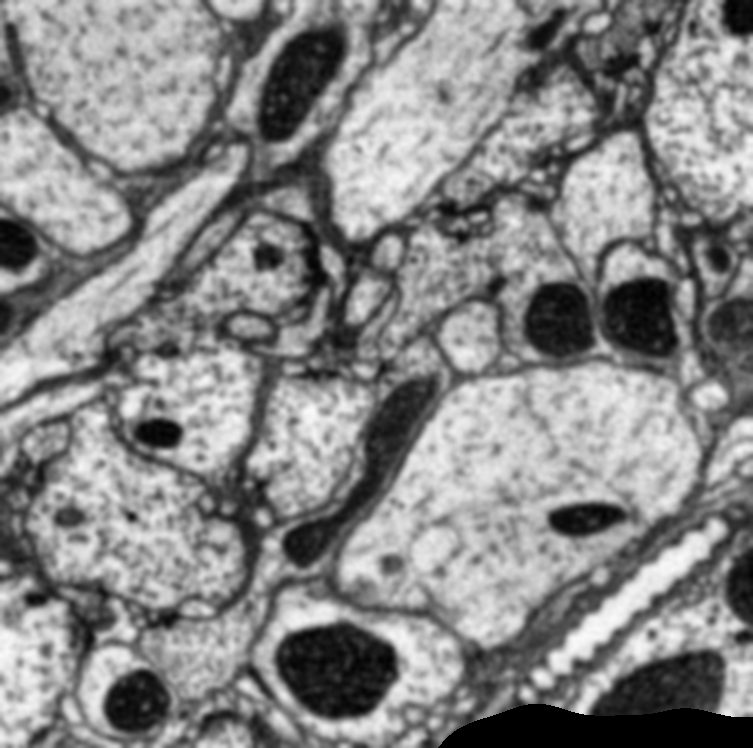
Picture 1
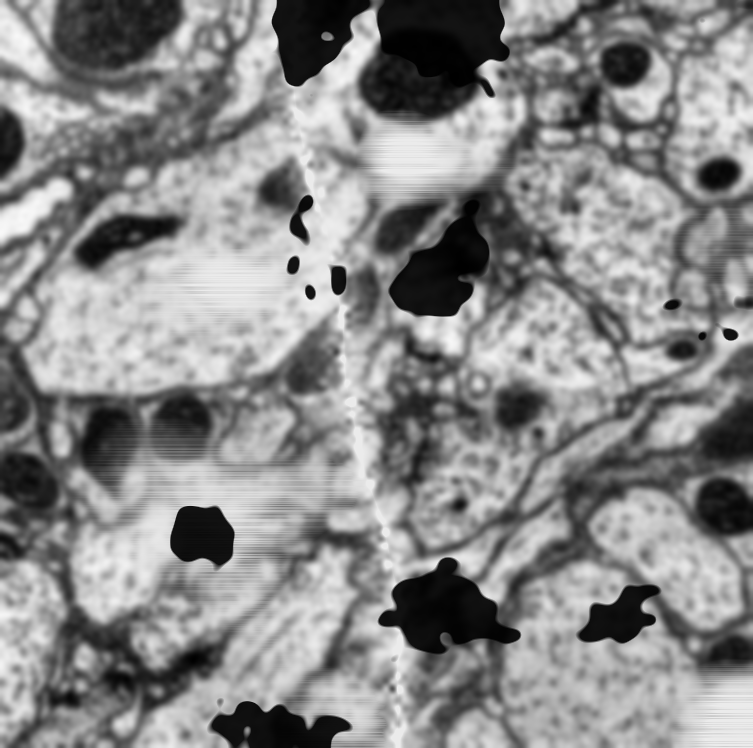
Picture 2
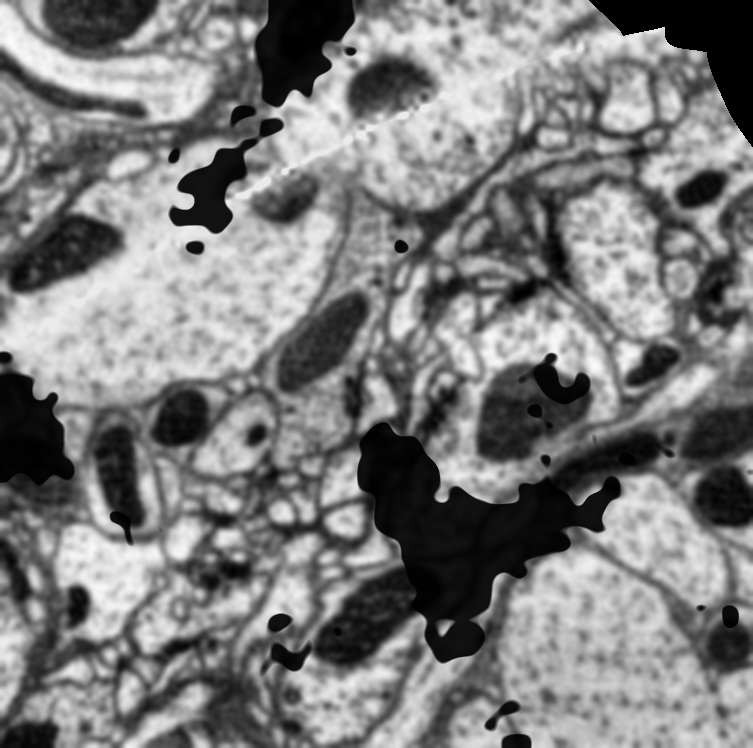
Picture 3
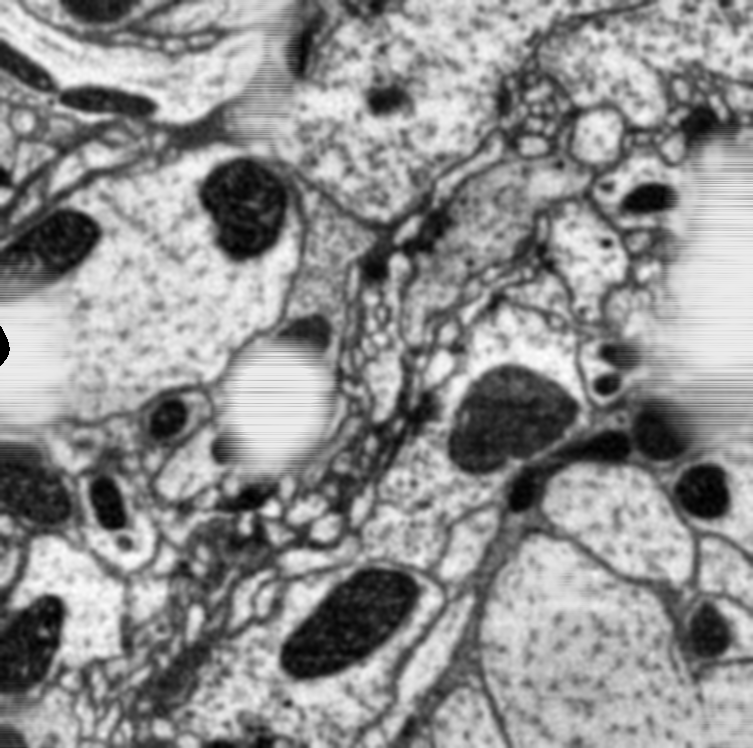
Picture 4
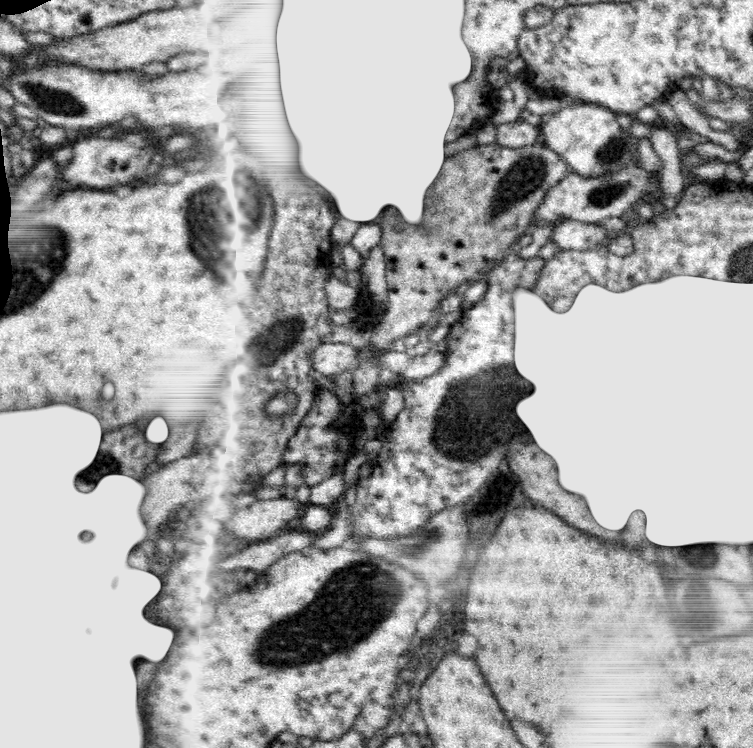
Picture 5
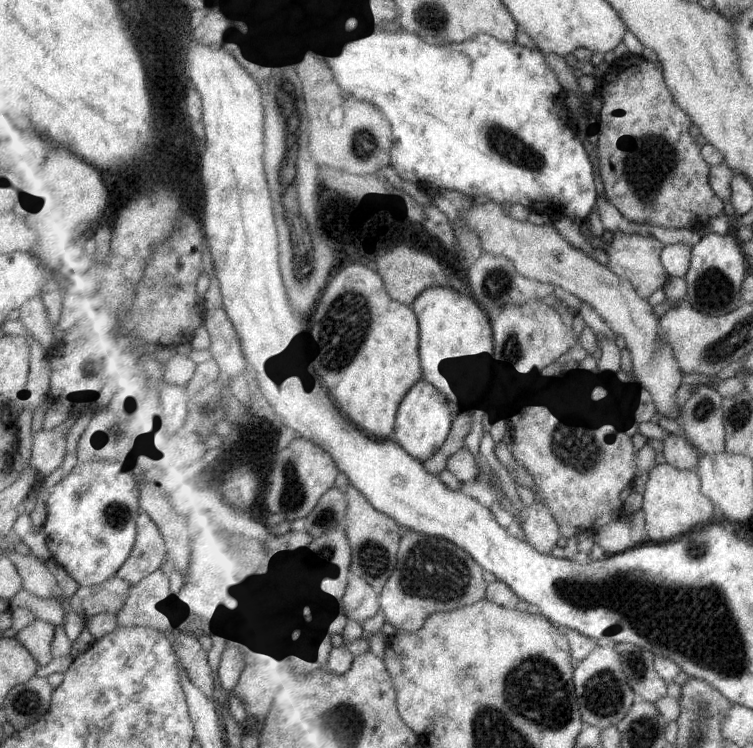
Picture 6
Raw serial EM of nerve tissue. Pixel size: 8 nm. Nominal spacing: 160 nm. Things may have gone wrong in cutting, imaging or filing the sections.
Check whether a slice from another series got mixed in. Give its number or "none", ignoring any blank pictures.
6

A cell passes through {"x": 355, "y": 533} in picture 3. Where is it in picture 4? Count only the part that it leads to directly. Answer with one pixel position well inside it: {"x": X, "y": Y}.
{"x": 325, "y": 531}

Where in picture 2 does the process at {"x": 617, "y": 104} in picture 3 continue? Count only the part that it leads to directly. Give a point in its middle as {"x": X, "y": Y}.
{"x": 632, "y": 70}

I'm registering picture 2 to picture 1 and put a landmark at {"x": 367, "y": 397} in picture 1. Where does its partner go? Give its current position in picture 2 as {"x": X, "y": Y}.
{"x": 385, "y": 345}

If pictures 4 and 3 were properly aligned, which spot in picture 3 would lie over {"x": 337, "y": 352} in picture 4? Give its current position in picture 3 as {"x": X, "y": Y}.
{"x": 347, "y": 348}

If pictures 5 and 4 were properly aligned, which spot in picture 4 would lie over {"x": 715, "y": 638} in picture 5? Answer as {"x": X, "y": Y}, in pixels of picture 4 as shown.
{"x": 715, "y": 650}

